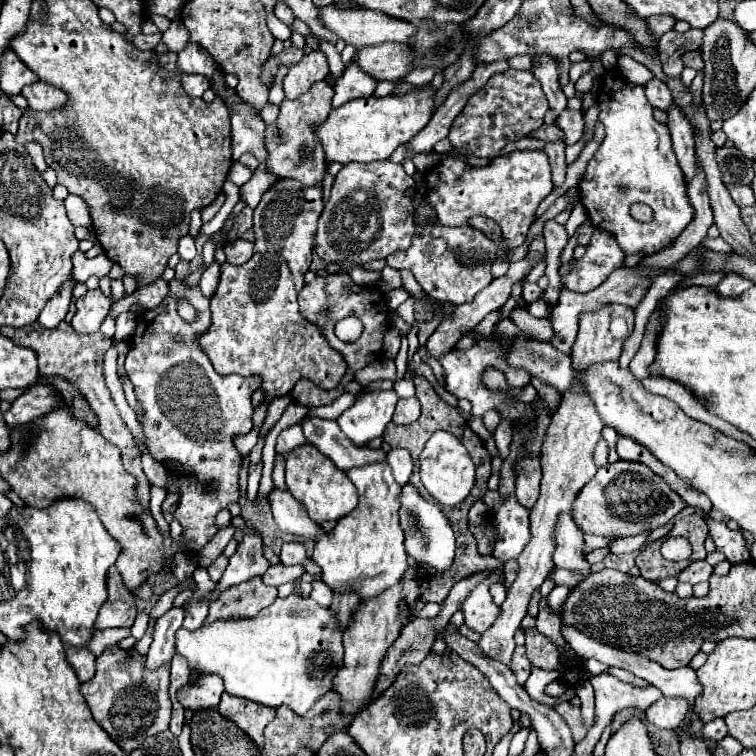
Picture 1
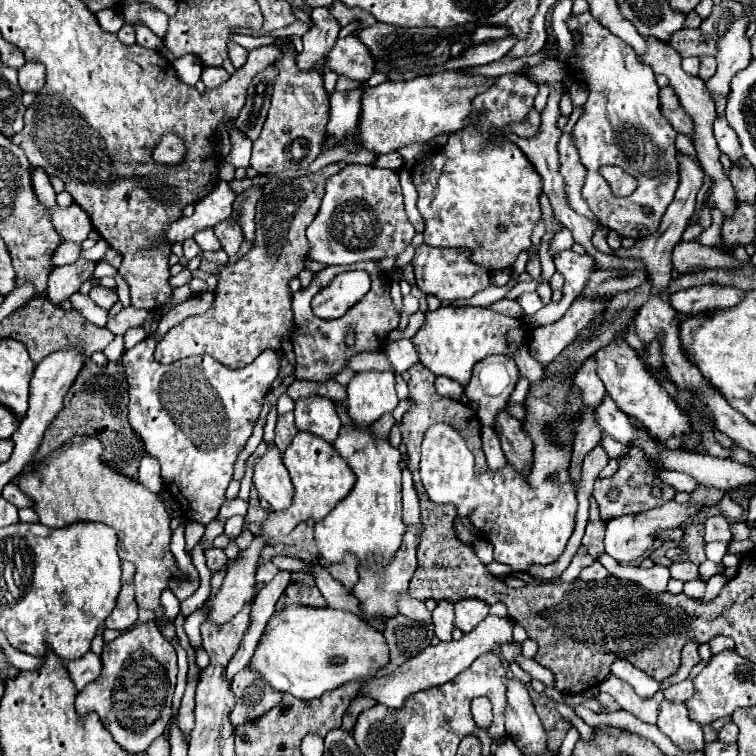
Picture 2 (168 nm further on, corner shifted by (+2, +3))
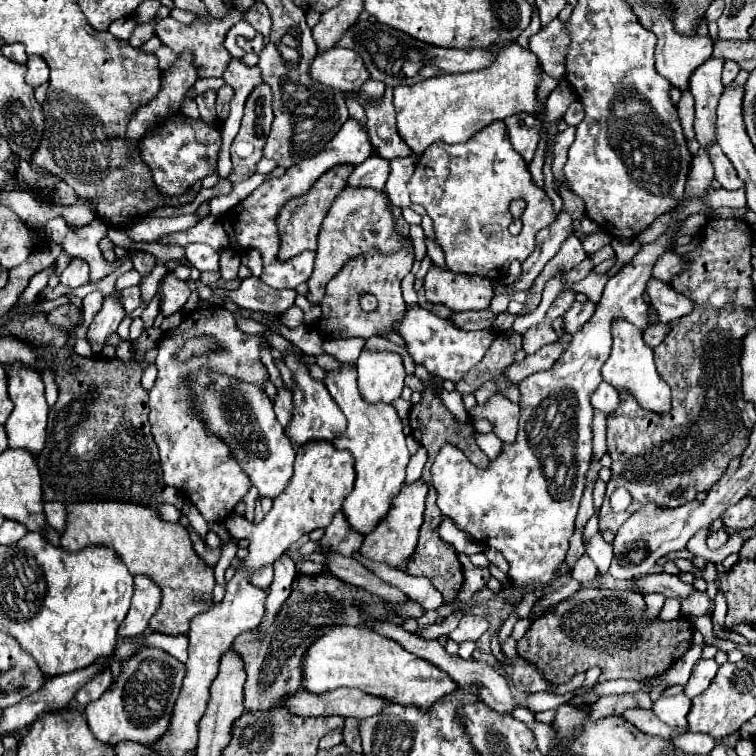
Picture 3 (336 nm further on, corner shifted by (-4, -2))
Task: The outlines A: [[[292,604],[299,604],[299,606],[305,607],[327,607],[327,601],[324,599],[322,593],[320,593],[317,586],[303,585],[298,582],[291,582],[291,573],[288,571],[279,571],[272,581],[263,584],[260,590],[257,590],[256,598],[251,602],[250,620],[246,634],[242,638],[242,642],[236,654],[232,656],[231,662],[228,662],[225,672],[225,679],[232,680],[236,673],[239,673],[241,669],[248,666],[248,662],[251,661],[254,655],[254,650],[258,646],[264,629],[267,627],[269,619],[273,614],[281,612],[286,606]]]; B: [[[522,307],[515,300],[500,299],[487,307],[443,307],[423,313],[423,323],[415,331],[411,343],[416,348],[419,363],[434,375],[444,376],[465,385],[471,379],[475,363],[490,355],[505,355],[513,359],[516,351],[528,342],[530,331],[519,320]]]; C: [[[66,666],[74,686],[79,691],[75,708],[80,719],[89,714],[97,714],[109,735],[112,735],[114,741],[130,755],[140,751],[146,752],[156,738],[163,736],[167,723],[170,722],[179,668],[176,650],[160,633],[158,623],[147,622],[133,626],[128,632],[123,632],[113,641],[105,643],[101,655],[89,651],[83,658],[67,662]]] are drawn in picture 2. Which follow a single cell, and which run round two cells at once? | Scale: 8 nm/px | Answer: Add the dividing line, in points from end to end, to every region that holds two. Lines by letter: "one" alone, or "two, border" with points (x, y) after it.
A: two, border (291, 582), (275, 603), (274, 610), (276, 612)
B: two, border (486, 308), (502, 314), (518, 318)
C: two, border (99, 655), (102, 666), (98, 677), (79, 691)

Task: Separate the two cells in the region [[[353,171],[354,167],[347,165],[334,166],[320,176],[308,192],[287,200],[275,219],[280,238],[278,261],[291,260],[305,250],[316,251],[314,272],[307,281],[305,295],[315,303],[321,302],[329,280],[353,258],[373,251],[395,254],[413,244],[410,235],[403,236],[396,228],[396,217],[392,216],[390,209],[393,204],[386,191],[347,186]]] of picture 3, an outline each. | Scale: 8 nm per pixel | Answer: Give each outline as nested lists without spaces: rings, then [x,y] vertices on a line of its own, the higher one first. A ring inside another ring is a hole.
[[[347,165],[334,166],[334,168],[324,173],[323,176],[320,176],[308,192],[302,194],[302,196],[290,198],[282,205],[275,219],[280,238],[280,246],[277,254],[278,261],[286,262],[305,250],[316,250],[317,237],[322,221],[324,221],[324,217],[329,212],[336,196],[347,185],[348,177],[350,177],[353,171],[354,167]]]
[[[347,185],[343,188],[322,221],[317,237],[314,272],[307,281],[306,297],[312,302],[320,303],[329,280],[353,258],[373,251],[385,255],[395,254],[413,244],[410,235],[403,236],[396,228],[396,217],[392,216],[390,209],[392,205],[386,191]]]

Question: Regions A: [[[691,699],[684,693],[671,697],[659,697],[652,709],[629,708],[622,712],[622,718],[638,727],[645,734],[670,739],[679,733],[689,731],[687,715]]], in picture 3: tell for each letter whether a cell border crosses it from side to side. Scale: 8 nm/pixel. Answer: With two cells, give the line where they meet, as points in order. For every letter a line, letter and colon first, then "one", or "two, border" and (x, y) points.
A: two, border (652, 709), (652, 712), (661, 721), (679, 732)

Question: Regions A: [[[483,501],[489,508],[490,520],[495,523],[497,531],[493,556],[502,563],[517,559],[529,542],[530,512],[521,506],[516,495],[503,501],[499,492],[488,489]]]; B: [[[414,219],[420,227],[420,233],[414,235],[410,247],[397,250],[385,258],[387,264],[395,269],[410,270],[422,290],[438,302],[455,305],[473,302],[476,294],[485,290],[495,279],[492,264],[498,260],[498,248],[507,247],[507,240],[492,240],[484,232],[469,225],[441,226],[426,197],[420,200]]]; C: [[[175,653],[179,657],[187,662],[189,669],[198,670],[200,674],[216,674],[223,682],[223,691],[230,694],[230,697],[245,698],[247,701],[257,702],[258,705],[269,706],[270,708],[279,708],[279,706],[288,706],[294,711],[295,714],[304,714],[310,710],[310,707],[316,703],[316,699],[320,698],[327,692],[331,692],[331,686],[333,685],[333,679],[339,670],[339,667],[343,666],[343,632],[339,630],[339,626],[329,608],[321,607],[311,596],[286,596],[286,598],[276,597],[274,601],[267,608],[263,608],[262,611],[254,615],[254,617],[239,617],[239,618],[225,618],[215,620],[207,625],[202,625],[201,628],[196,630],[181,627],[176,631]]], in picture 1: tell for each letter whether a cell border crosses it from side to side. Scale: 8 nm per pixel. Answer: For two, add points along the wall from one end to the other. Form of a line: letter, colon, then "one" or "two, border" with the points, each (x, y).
A: one
B: one
C: one

